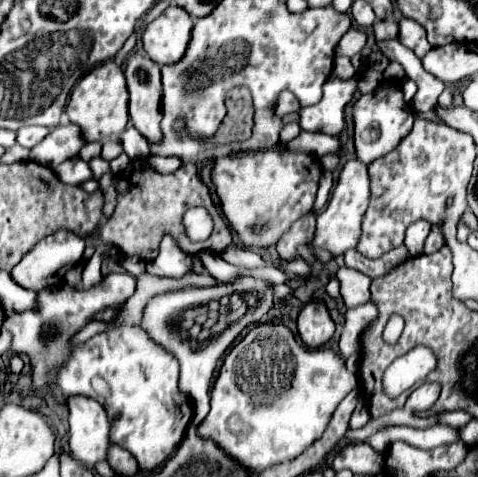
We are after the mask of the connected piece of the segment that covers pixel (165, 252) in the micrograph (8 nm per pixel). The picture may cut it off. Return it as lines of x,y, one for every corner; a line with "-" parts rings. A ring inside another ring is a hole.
163,235
159,245
159,255
155,261
147,265
147,273
157,277
173,277
179,279
191,269
191,255
179,251
175,239
171,235

